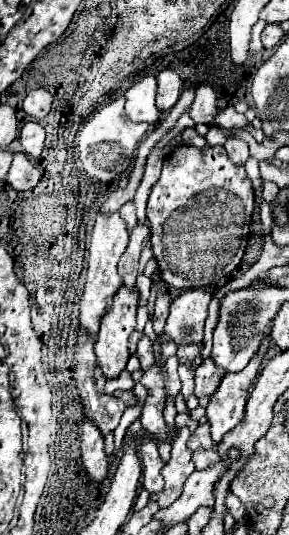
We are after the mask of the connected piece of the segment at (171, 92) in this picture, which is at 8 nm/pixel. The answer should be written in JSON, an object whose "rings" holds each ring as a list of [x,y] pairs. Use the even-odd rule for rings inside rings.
{"rings":[[[162,70],[158,74],[158,94],[156,94],[156,104],[162,112],[170,110],[182,90],[182,80],[174,70]]]}

